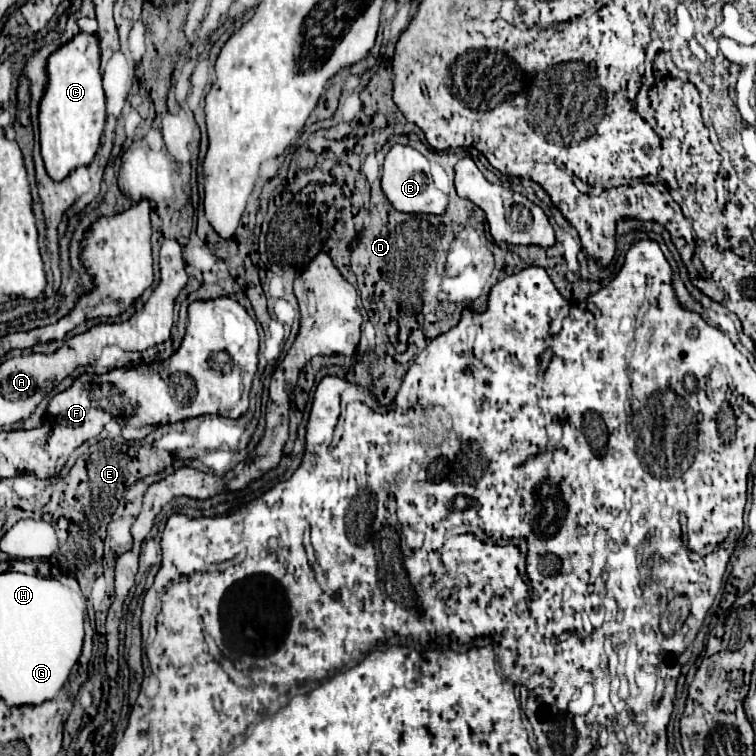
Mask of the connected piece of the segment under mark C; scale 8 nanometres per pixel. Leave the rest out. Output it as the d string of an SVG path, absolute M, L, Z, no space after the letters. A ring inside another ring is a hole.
M79 32L71 42L51 54L47 62L47 88L39 106L41 156L53 180L67 178L75 168L89 166L99 150L105 128L105 92L101 86L101 48L93 34Z

